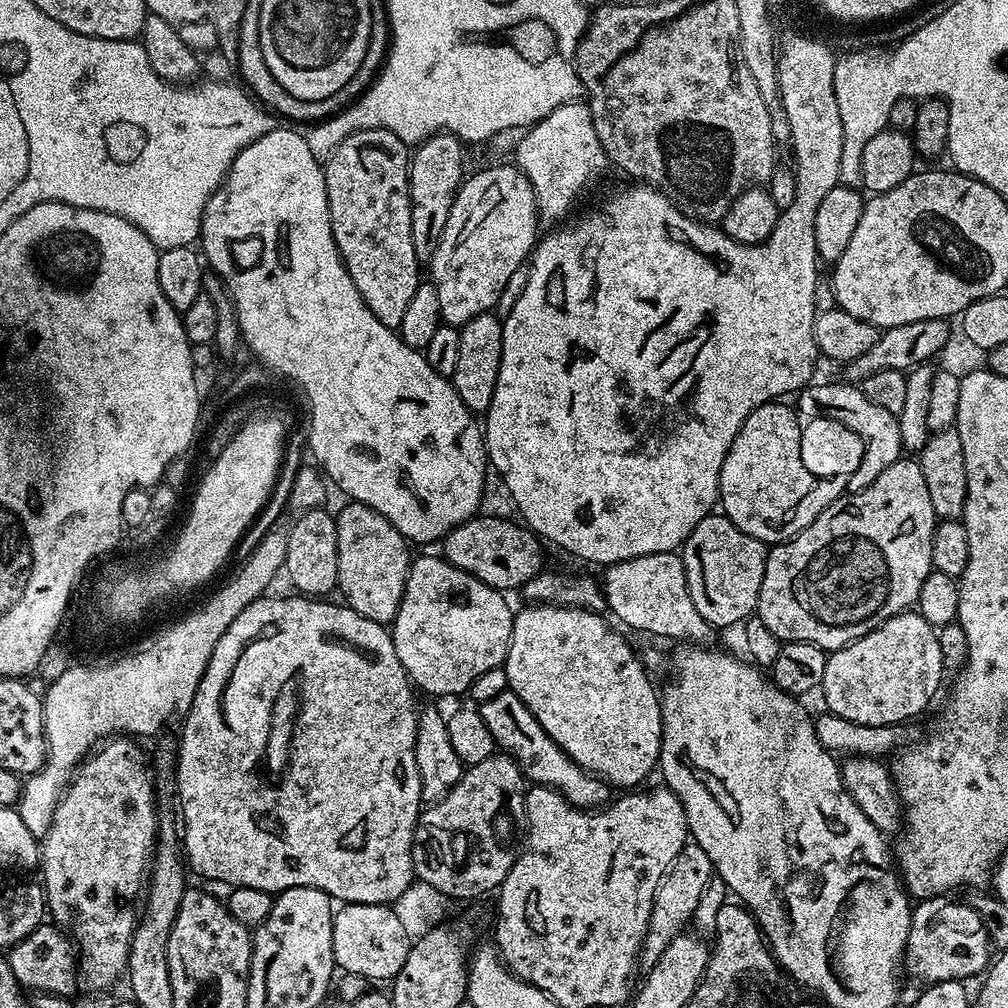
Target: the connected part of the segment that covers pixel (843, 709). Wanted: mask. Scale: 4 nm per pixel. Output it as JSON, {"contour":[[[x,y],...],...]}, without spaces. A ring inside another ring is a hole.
{"contour":[[[909,610],[891,616],[854,643],[831,653],[820,683],[822,693],[824,692],[823,707],[836,716],[858,722],[862,726],[890,726],[914,719],[935,698],[946,675],[942,662],[942,646],[938,646],[936,634],[937,629],[930,622],[926,622],[926,618],[922,618],[919,611]]]}

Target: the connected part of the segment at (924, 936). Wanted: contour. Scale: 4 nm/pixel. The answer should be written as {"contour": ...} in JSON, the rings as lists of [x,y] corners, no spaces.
{"contour":[[[947,895],[931,896],[929,900],[919,901],[912,909],[906,972],[912,975],[909,977],[925,985],[947,980],[964,982],[967,976],[979,977],[994,956],[988,931],[980,915],[967,902],[960,901],[959,904],[956,900],[948,899],[952,898]]]}

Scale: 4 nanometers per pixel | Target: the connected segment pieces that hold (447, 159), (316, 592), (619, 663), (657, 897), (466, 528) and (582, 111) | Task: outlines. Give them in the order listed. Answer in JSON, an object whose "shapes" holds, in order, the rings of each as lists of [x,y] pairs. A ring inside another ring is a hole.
{"shapes":[[[[437,132],[429,140],[423,140],[411,153],[408,165],[408,193],[412,199],[410,230],[414,254],[421,262],[431,262],[434,250],[438,250],[438,242],[442,242],[442,230],[446,230],[450,206],[466,176],[464,148],[465,145],[451,132]]],[[[324,508],[311,509],[291,521],[289,548],[284,568],[297,593],[309,598],[324,598],[336,592],[338,585],[338,530],[335,515]],[[294,521],[294,522],[293,522]]],[[[528,604],[524,609],[517,611],[512,618],[512,637],[510,638],[510,646],[508,647],[508,656],[504,659],[502,667],[506,670],[506,678],[508,679],[508,687],[514,694],[518,694],[518,698],[530,710],[530,714],[534,714],[534,718],[538,718],[538,722],[542,726],[542,730],[546,730],[546,734],[554,741],[570,759],[580,768],[594,776],[600,777],[605,784],[613,789],[624,788],[620,790],[632,790],[647,778],[651,772],[657,771],[660,762],[660,747],[662,746],[662,714],[660,713],[660,698],[658,688],[652,685],[653,677],[648,670],[644,668],[643,661],[634,653],[632,648],[604,621],[605,617],[598,612],[587,612],[581,608],[563,608],[557,604]]],[[[694,842],[684,844],[682,850],[678,850],[678,858],[670,862],[666,874],[658,882],[658,890],[654,894],[652,903],[652,913],[648,919],[648,932],[640,944],[638,964],[641,969],[652,968],[654,962],[662,958],[662,950],[666,950],[666,946],[670,946],[672,939],[689,927],[688,919],[695,914],[696,907],[704,896],[704,887],[711,880],[714,880],[714,873],[706,850],[702,850],[702,846]]],[[[477,515],[465,524],[460,524],[444,537],[444,559],[466,570],[474,578],[486,582],[486,586],[491,588],[523,589],[524,584],[530,582],[530,578],[534,578],[545,567],[540,537],[531,528],[515,519],[503,520],[500,516],[484,515]]],[[[584,102],[563,104],[521,136],[524,137],[516,148],[515,167],[524,173],[534,190],[539,219],[548,226],[559,225],[569,215],[572,199],[582,195],[588,184],[610,168],[609,158],[594,130],[592,112]]]]}

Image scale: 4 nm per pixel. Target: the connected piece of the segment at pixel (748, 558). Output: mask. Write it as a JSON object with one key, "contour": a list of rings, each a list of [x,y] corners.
{"contour":[[[710,514],[688,535],[682,545],[682,555],[690,598],[694,598],[694,610],[698,610],[713,629],[739,625],[755,613],[766,555],[765,545],[759,540],[738,530],[727,516]]]}

